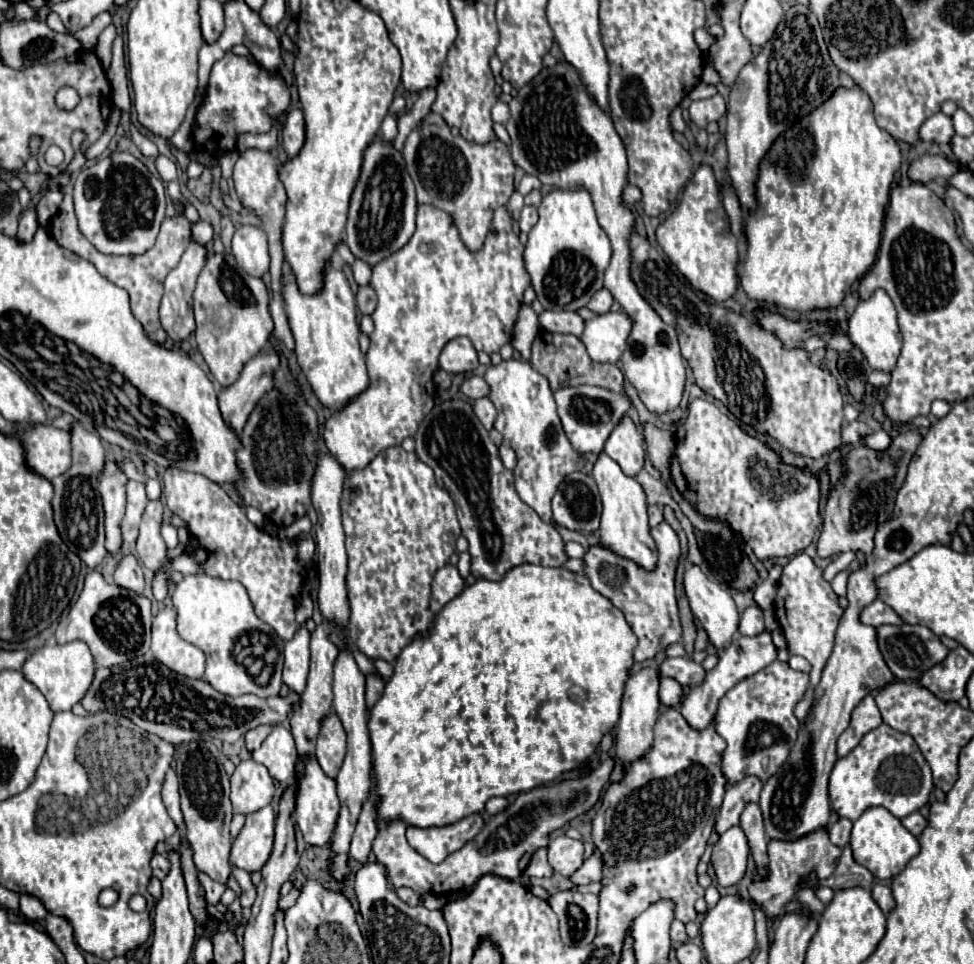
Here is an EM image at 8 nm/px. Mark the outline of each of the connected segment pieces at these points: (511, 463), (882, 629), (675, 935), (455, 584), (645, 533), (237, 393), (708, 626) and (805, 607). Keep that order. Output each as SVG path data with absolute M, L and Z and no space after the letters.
M501 444L501 446L499 446L499 456L501 456L505 468L509 468L509 470L515 468L515 462L517 462L517 460L515 460L515 452L513 452L507 444Z
M911 624L879 626L877 634L879 634L881 654L883 654L889 670L899 680L917 680L923 672L927 672L935 664L943 662L947 658L947 654L951 652L947 646L941 644L941 640L927 626L911 626Z
M675 920L675 922L671 924L671 940L677 942L677 944L683 944L683 942L689 940L687 934L685 934L685 924L683 924L683 922Z
M447 564L441 570L435 572L433 578L433 592L431 592L431 612L439 614L447 602L451 602L455 596L461 594L465 588L463 578L459 576L457 568Z
M599 454L599 460L593 468L593 478L599 486L599 494L603 500L603 514L601 514L601 526L599 526L599 538L601 544L609 550L613 550L617 556L633 560L643 570L651 572L657 566L657 548L655 540L649 534L649 522L647 522L647 500L645 492L639 486L639 482L619 468L619 464L607 454Z
M259 352L243 372L239 374L239 380L235 380L231 386L225 386L219 390L219 410L227 426L231 426L237 434L241 434L251 410L255 408L255 402L273 386L271 370L279 366L279 358L273 352Z
M689 566L685 570L685 594L689 598L691 610L695 614L695 618L701 622L703 630L707 632L709 642L717 648L717 650L725 650L731 646L733 642L733 634L739 628L739 612L737 606L731 598L731 594L727 590L723 590L717 582L713 582L711 578L707 578L697 566Z
M805 552L795 554L789 560L789 564L783 568L779 588L777 588L777 598L775 598L775 612L777 612L777 620L781 624L781 630L787 638L787 652L807 658L809 664L813 666L809 690L807 690L803 702L799 702L795 708L795 716L799 720L803 720L811 710L813 690L819 684L821 672L831 656L835 626L839 624L839 618L843 614L843 608L837 604L837 594L831 590L831 584L823 578L823 570L817 568L815 562Z

